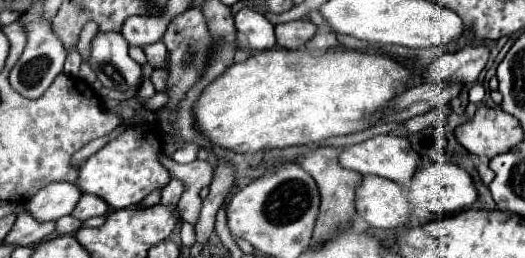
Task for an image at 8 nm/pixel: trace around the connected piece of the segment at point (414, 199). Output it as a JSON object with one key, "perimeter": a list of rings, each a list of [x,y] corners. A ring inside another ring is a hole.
{"perimeter":[[[432,163],[434,165],[416,171],[416,175],[414,175],[414,179],[408,187],[410,203],[414,207],[422,207],[422,209],[428,209],[432,213],[442,213],[442,215],[456,213],[456,211],[462,211],[464,207],[470,207],[478,197],[472,175],[466,169],[462,169],[458,165],[452,165],[452,163]]]}

